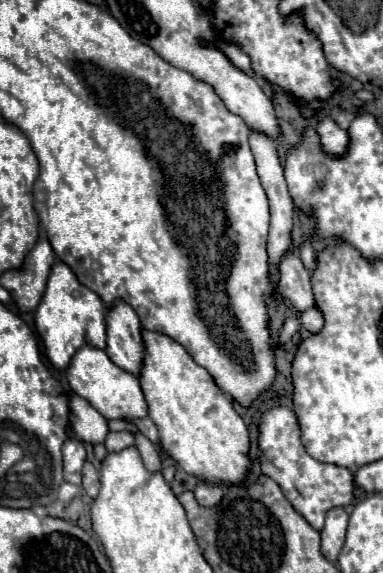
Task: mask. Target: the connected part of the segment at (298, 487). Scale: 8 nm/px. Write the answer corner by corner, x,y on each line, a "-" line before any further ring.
270,408
262,414
260,436
258,436
258,458
262,472
270,476
282,488
288,502
300,512
314,530
324,528
326,512
336,506
346,506
352,502
354,474
348,468
336,464
324,464
308,456
300,440
300,428
296,416
290,408

